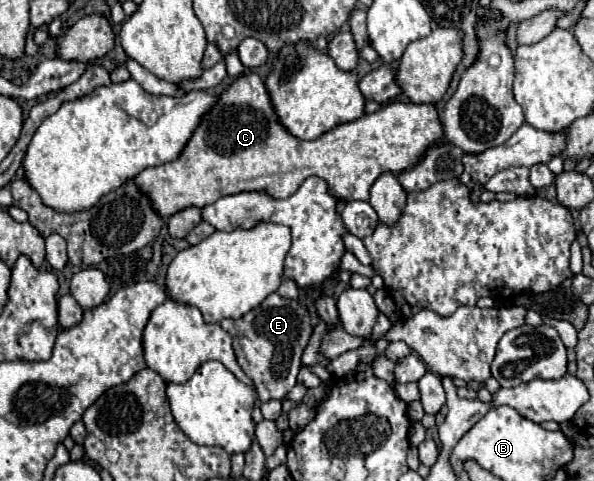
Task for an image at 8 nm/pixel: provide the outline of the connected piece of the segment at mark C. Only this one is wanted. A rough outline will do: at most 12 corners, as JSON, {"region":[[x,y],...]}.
{"region":[[241,75],[135,185],[169,219],[223,195],[285,199],[317,175],[369,201],[445,143],[431,103],[391,101],[301,141]]}

